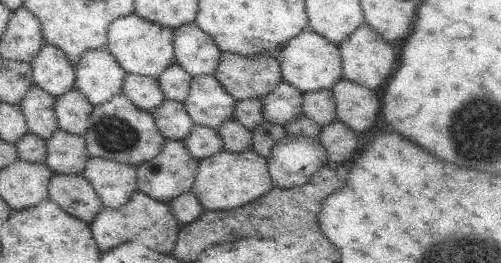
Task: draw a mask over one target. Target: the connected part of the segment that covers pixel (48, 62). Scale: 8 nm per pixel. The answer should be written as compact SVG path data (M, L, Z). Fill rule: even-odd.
M46 44L31 64L33 84L57 99L74 87L75 66L60 48Z

